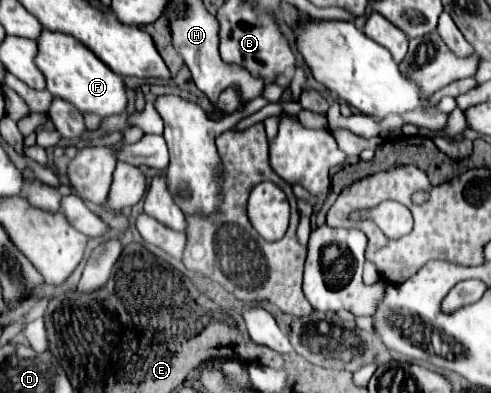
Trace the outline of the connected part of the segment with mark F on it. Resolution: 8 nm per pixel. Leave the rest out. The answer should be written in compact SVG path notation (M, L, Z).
M42 31L38 39L38 57L36 57L38 69L44 73L48 91L54 97L60 97L72 105L80 113L94 113L102 119L112 115L122 115L128 109L128 91L120 75L116 75L108 65L104 65L88 47L80 45L70 35L50 33Z

